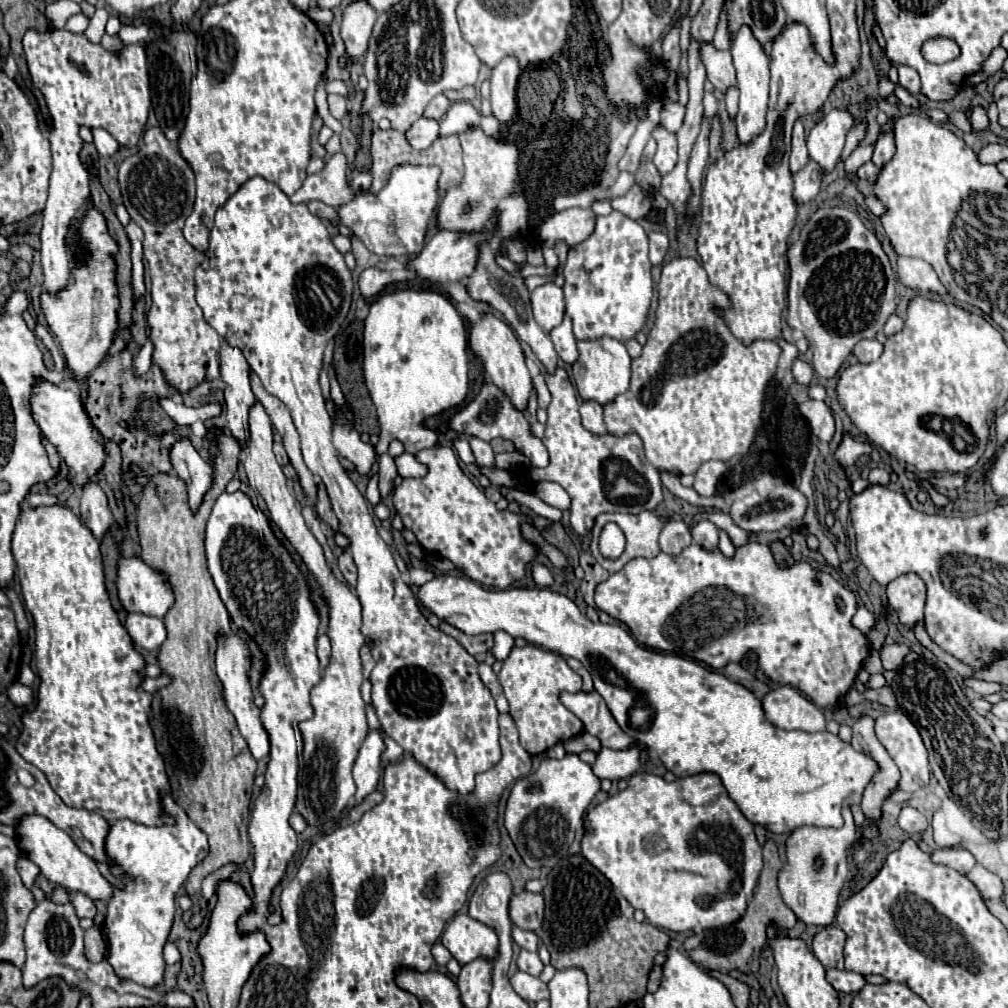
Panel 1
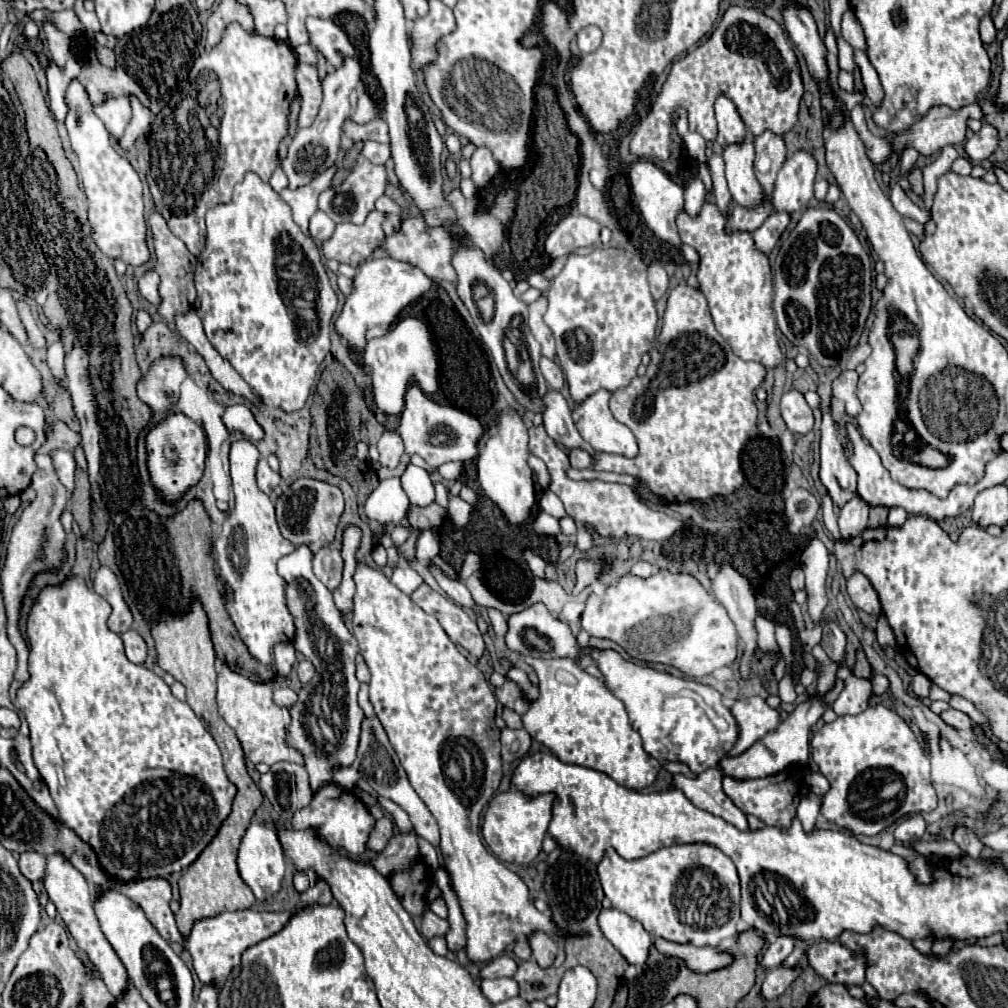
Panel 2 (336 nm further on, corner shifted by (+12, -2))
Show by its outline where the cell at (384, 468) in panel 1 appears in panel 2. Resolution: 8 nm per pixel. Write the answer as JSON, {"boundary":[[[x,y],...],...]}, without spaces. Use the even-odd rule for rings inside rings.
{"boundary":[[[387,430],[387,432],[379,438],[377,448],[379,448],[379,462],[381,462],[381,466],[395,470],[395,468],[399,466],[399,460],[401,460],[401,456],[403,456],[403,452],[405,452],[403,440],[399,438],[399,434]]]}

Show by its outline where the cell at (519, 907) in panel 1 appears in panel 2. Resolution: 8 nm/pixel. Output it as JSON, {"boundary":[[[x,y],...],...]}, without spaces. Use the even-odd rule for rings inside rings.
{"boundary":[[[533,932],[529,936],[529,944],[533,950],[533,958],[541,968],[547,968],[553,964],[557,956],[557,942],[551,936],[547,936],[545,932]]]}

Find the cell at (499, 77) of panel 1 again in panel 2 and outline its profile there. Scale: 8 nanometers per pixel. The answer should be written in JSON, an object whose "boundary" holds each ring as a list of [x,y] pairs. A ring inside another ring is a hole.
{"boundary":[[[479,146],[473,152],[473,156],[471,156],[471,170],[473,170],[471,178],[475,180],[475,186],[479,186],[479,188],[485,186],[497,174],[499,164],[497,164],[497,160],[493,158],[493,154],[491,154],[491,150],[487,146]]]}

